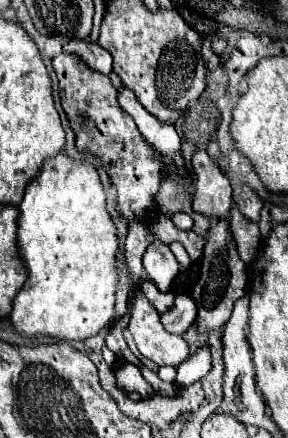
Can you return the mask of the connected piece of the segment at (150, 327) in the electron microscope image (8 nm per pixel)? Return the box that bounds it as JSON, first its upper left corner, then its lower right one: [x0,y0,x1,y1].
[125,294,189,372]

